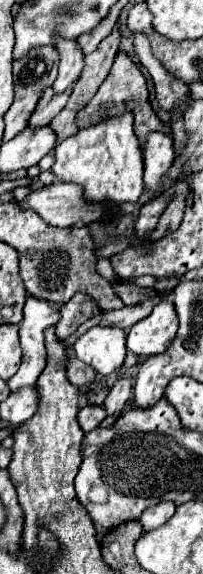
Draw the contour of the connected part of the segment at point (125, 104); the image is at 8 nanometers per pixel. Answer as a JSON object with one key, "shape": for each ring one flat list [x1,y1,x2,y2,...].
{"shape":[[119,52,115,56,115,62,111,66,111,72,109,76,105,78,105,82,101,84,99,92,93,96,93,100,79,112,77,116,77,124,79,128,85,128,85,126,91,126,95,122,99,122,101,118,105,116,117,116,125,110,131,110,133,116,135,116,135,134,139,138,139,142,143,144,145,142,145,136,147,132,151,130,159,130,159,132,169,132,169,128,159,122,159,118,155,116,151,104,149,104,149,94,147,94,147,84,145,84,145,76,141,74,141,70,135,66,135,62,125,54,125,52]]}

